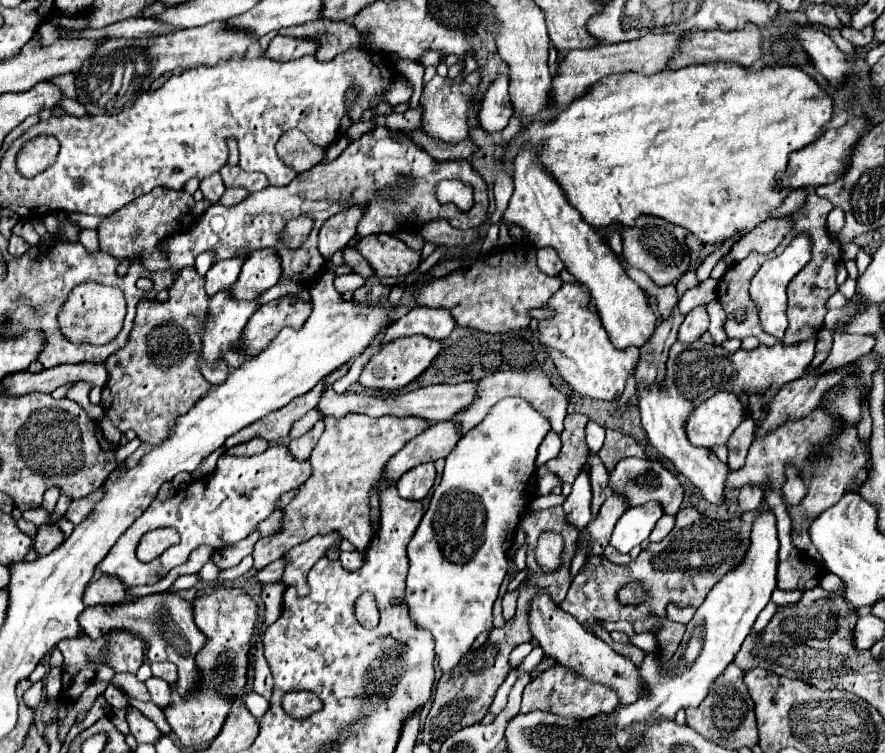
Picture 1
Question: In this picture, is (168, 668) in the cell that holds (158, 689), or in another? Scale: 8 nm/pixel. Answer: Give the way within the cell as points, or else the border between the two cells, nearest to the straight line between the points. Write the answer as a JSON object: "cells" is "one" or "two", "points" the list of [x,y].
{"cells":"two","points":[[153,675],[157,676],[159,679],[165,680],[169,685]]}

